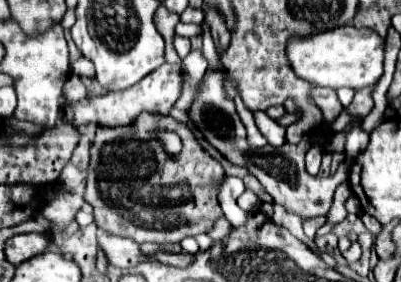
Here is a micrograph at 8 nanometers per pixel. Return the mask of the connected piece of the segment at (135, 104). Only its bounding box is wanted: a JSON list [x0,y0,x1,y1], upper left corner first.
[73,63,183,127]

